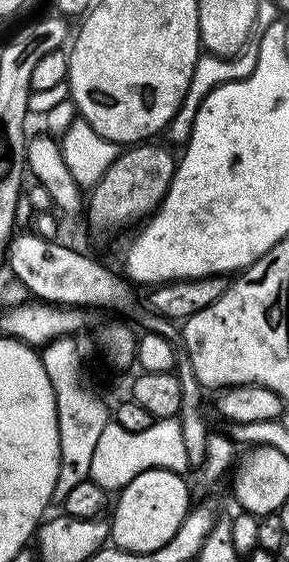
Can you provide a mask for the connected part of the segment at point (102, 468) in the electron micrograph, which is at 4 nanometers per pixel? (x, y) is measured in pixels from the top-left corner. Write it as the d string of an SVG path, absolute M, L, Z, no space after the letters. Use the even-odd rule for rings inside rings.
M177 418L154 421L153 426L147 428L147 432L127 432L125 428L119 428L117 422L109 420L100 433L95 452L92 453L88 481L94 482L103 491L117 492L145 470L185 472L189 469L183 432Z

